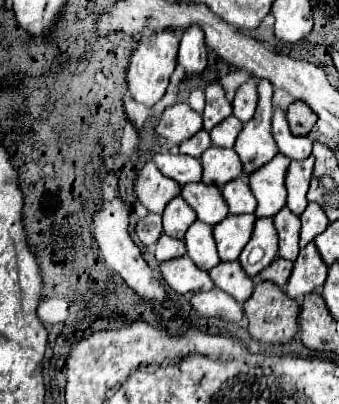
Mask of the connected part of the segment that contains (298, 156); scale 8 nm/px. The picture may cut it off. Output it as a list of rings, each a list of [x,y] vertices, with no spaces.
[[[281,106],[273,112],[273,136],[279,146],[279,152],[289,156],[291,160],[303,160],[311,154],[311,140],[307,136],[291,134],[285,118],[285,110]]]

